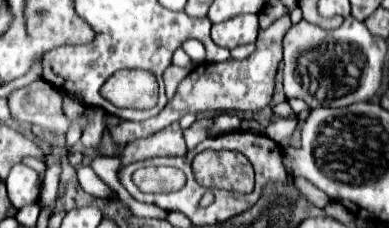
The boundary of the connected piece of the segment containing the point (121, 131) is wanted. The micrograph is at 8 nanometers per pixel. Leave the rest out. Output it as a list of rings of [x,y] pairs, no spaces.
[[[282,16],[278,18],[272,26],[268,26],[266,30],[260,30],[258,40],[256,40],[256,50],[252,52],[250,58],[246,60],[226,60],[226,62],[218,62],[218,64],[210,64],[204,62],[200,64],[196,70],[192,70],[176,88],[176,96],[172,100],[168,100],[166,108],[148,120],[142,122],[120,122],[110,130],[112,142],[118,146],[126,146],[134,140],[140,138],[148,138],[154,132],[166,128],[172,122],[178,122],[184,114],[200,114],[206,110],[212,112],[220,112],[220,110],[250,110],[256,112],[260,108],[266,108],[270,104],[272,92],[274,92],[274,76],[276,76],[276,68],[282,62],[282,38],[286,34],[286,30],[290,28],[290,16]]]

